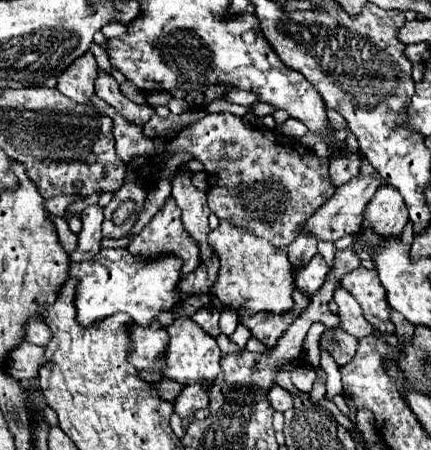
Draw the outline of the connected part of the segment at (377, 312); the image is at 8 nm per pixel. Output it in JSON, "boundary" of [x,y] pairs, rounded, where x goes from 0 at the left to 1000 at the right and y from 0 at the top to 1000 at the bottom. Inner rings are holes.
{"boundary":[[[849,593],[821,598],[817,607],[798,611],[794,638],[840,678],[849,713],[858,713],[872,736],[882,736],[886,744],[914,740],[914,718],[905,713],[910,687],[900,682],[891,642],[882,638],[868,598],[849,598]]]}

